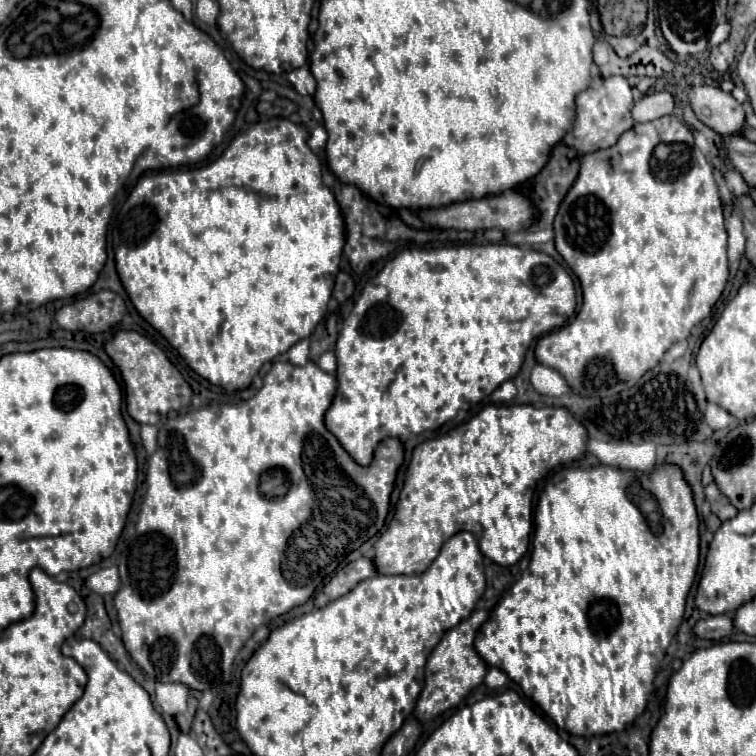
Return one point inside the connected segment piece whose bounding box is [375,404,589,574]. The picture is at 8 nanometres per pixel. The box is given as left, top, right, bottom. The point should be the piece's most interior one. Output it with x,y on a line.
483,473

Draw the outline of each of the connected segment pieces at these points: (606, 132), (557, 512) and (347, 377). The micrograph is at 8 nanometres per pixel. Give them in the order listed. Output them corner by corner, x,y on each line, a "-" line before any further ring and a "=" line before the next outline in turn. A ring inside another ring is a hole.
623,76
603,78
599,88
587,88
577,94
577,118
573,130
563,138
563,142
575,148
579,154
591,154
613,146
619,140
619,136
635,124
631,118
631,106
633,94
629,82
=
595,466
591,470
563,468
553,478
547,480
547,486
539,496
539,504
535,508
535,536
533,536
533,554
531,554
529,568
511,586
511,590
503,594
501,602
495,606
489,620
481,626
475,638
475,650
489,666
503,670
513,682
517,682
523,694
529,700
533,700
537,706
541,706
541,710
561,730
573,736
597,736
597,734
621,732
647,710
647,702
653,696
653,682
657,670
683,620
687,594
695,582
698,564
699,518
697,518
691,488
683,480
683,474
677,466
663,466
651,474
641,474
631,470
623,472
611,466
=
485,244
485,246
442,246
437,250
405,250
397,254
393,260
385,264
385,268
367,282
363,288
353,312
343,324
343,330
337,340
335,356
337,356
337,394
325,414
325,426
329,432
337,436
337,440
343,444
343,448
353,456
353,460
361,466
371,464
375,448
379,440
389,436
409,436
409,434
421,434
423,430
435,428
437,424
443,424
447,420
453,420
459,410
465,408
465,404
477,404
483,400
485,394
491,394
497,386
503,382
515,378
519,372
525,352
531,346
533,340
539,336
561,328
567,324
567,320
575,314
575,286
567,270
555,262
551,256
535,250
521,250
517,246
509,244

